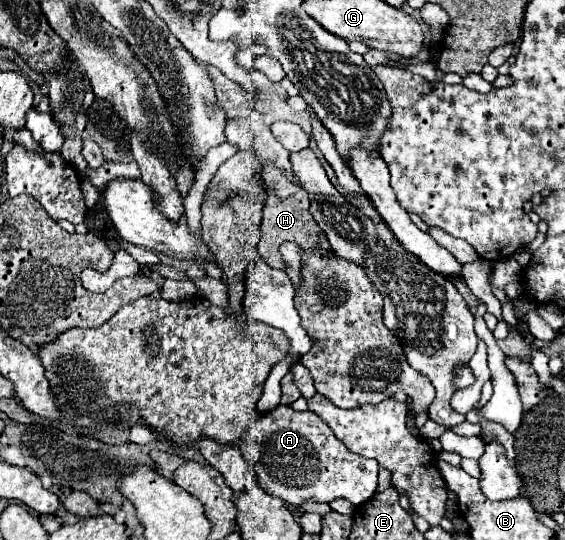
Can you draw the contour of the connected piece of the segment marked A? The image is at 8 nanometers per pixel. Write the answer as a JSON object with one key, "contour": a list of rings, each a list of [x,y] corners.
{"contour":[[[278,405],[274,411],[264,413],[246,431],[240,451],[256,471],[260,485],[294,507],[302,507],[304,503],[330,503],[340,497],[358,507],[374,495],[378,485],[378,461],[352,453],[308,409],[294,411],[290,405]]]}

